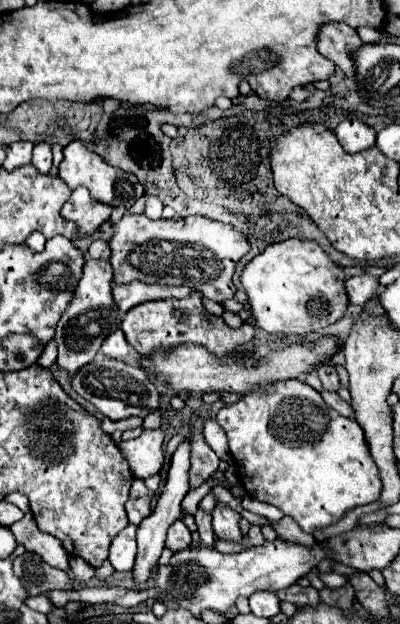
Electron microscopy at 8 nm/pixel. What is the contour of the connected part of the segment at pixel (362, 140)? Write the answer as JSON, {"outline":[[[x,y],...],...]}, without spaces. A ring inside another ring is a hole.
{"outline":[[[346,119],[336,127],[336,137],[346,153],[360,153],[376,145],[376,131],[358,119]]]}

